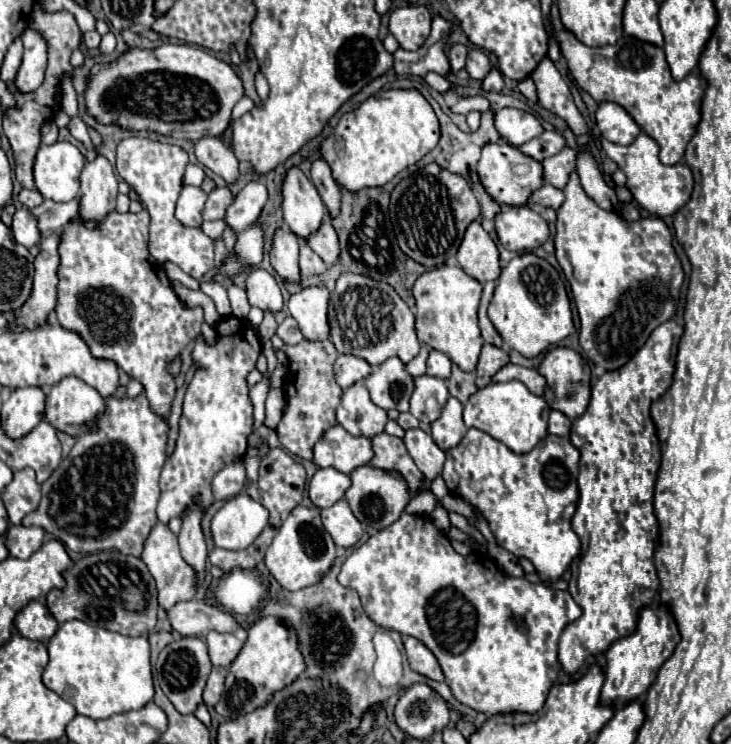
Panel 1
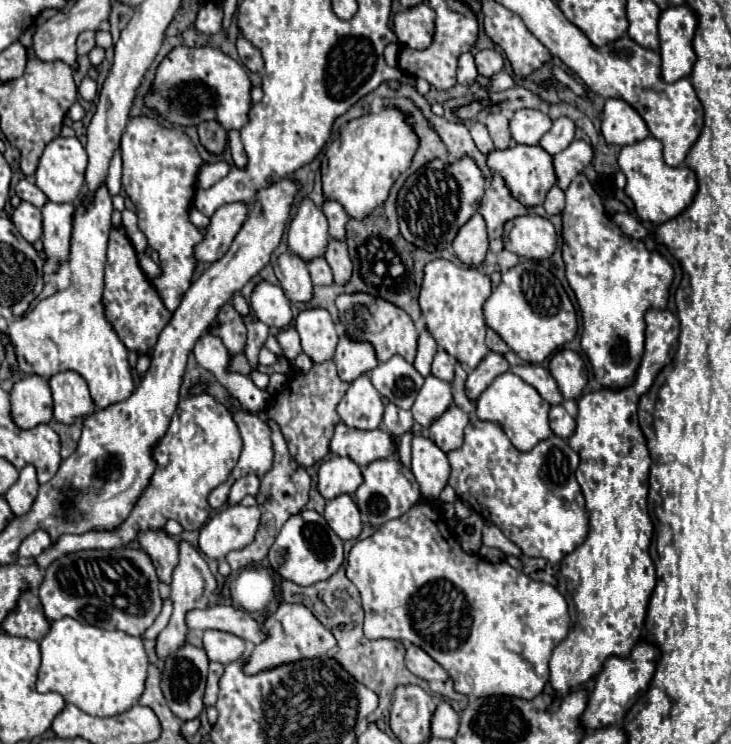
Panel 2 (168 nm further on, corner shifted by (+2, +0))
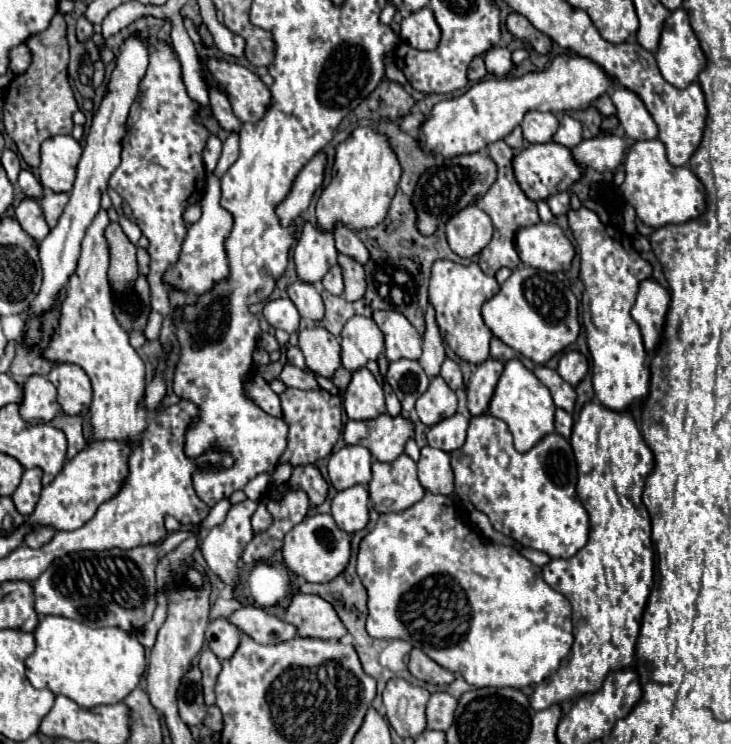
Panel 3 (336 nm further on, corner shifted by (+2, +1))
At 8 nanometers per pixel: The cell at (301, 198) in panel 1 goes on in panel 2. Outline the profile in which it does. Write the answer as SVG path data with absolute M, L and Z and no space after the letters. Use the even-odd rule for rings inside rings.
M305 198L289 224L289 250L303 262L309 262L313 256L325 254L329 240L325 214L313 204L313 200Z

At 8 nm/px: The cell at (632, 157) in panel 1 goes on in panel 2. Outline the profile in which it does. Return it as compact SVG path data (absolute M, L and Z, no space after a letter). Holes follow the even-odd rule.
M647 136L645 140L639 140L631 146L623 146L619 152L619 166L627 176L625 194L635 202L635 210L641 220L663 224L673 216L679 216L697 194L695 172L687 166L667 166L663 162L663 144L653 136Z

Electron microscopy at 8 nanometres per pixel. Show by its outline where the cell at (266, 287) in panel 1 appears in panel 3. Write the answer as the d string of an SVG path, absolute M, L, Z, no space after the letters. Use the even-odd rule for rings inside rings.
M287 297L267 301L263 307L263 315L273 329L283 329L287 333L293 333L299 329L299 311L293 305L293 301Z

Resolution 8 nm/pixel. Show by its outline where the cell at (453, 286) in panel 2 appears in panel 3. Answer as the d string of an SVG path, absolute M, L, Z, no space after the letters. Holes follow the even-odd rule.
M435 261L429 279L429 303L435 309L435 319L445 343L455 351L457 357L469 361L473 365L483 363L489 357L489 339L491 331L487 329L481 317L481 305L485 299L495 295L499 283L495 277L485 275L477 263L469 267L453 263L453 261Z

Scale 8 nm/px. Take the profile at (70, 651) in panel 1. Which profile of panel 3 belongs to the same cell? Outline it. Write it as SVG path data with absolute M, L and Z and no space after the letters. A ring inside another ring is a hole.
M43 617L35 629L37 649L27 657L27 679L37 689L65 695L81 707L115 705L123 701L145 673L145 649L133 633L119 627L91 629L67 617Z

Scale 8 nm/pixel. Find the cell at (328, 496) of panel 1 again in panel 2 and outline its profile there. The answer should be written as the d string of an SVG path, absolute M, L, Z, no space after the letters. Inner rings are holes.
M331 456L319 468L319 492L325 500L333 500L339 494L355 494L361 482L361 468L347 456Z

